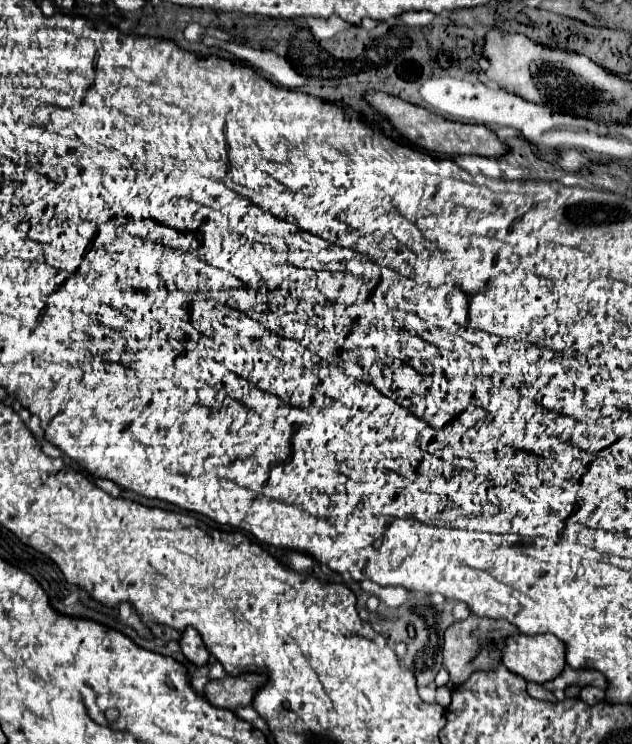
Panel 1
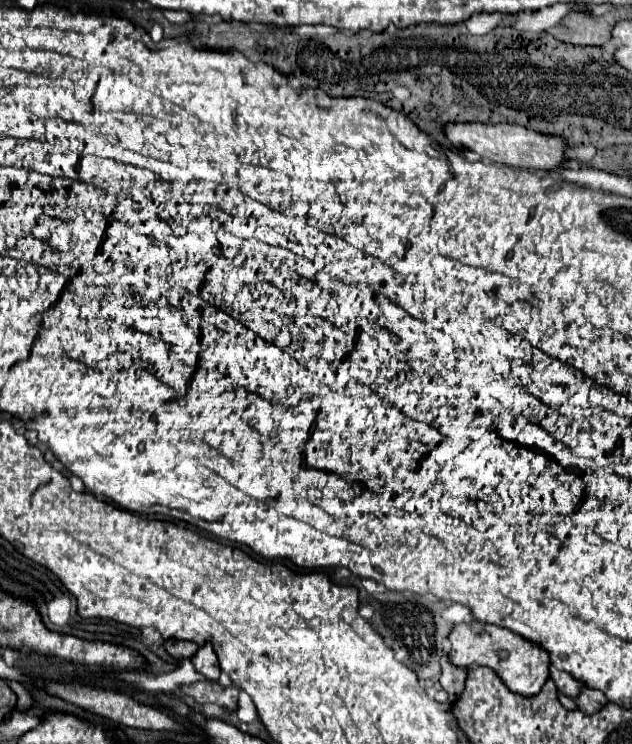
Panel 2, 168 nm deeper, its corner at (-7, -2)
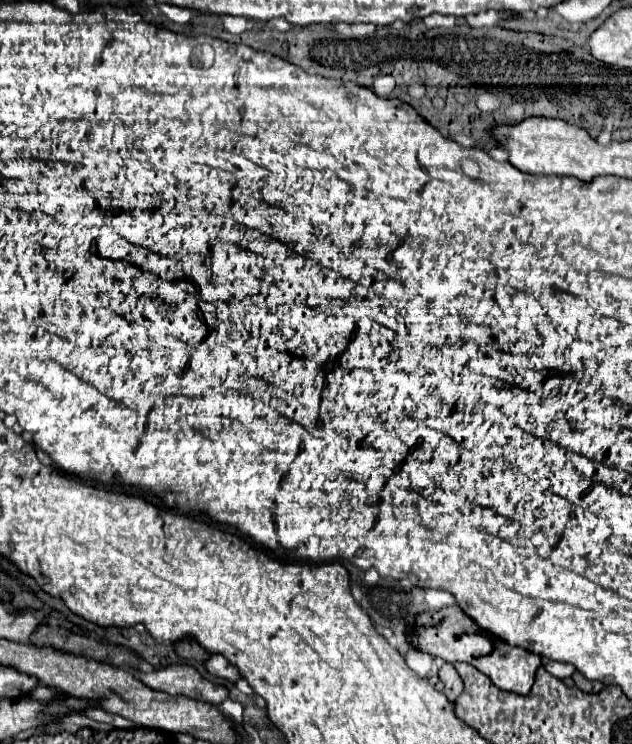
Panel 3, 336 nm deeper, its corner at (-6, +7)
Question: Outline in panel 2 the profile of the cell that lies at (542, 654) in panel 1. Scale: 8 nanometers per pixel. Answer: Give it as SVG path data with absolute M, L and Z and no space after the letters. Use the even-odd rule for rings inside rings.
M480 621L460 623L452 627L448 641L450 645L446 649L446 655L452 665L464 669L472 665L490 667L512 693L518 693L522 697L536 695L548 679L548 667L550 667L548 653L544 653L544 649L532 645L530 641L518 639L508 629L500 629L496 625L484 625Z

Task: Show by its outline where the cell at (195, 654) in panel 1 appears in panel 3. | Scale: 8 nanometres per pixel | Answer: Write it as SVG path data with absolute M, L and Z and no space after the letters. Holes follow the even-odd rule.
M209 654L209 658L205 660L205 668L209 674L217 676L217 678L225 678L229 682L237 682L241 676L237 672L237 668L233 664L229 664L223 656L219 654Z

